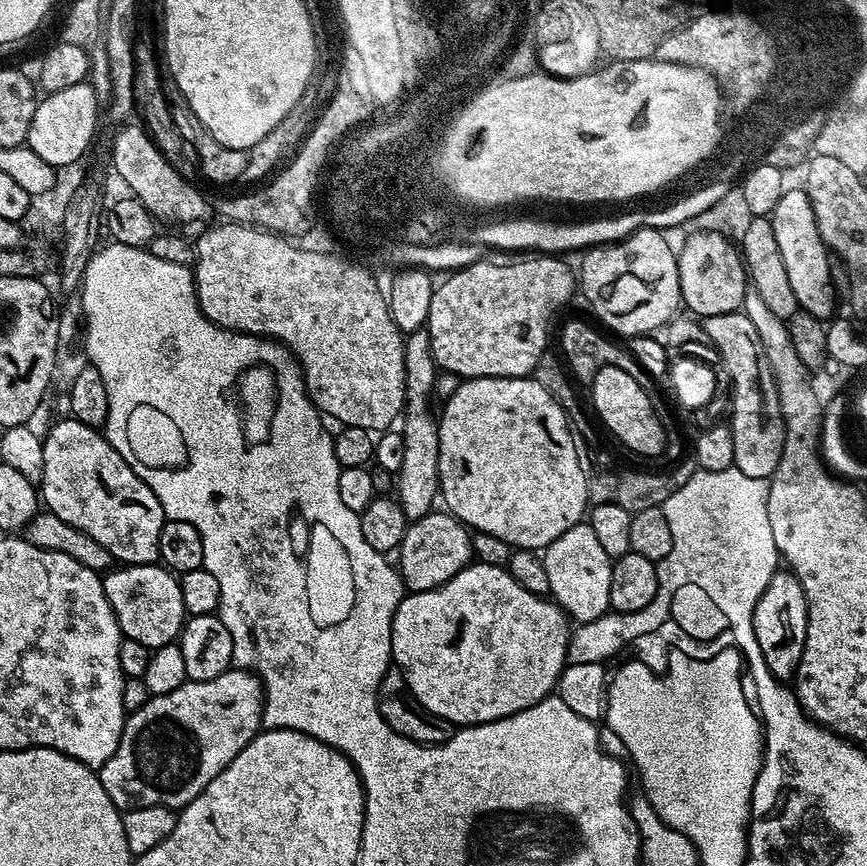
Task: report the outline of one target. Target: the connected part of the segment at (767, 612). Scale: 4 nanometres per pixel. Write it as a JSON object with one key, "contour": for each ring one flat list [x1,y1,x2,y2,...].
{"contour":[[777,570,770,578,762,598,756,603,752,615,754,638,758,638,758,650,762,650,762,658,768,667,768,673,778,682,788,682,796,675,796,667,800,664,802,650,806,646,806,626,808,625,808,603,806,594,798,582,796,573,791,570]]}

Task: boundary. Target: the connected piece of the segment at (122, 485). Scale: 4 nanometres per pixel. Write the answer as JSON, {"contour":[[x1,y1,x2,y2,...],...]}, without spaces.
{"contour":[[65,418,58,422,56,420,51,425,43,441,42,500,47,511,62,518,62,522,70,522,70,526,90,534,94,542,102,542,102,546,110,550,113,561,121,565,157,563,160,558,158,534,162,534,162,526,166,519,164,511,154,490,150,490,150,486,146,486,146,482,138,478,138,474,122,458,122,454,118,454,118,450,110,446,107,436,80,420]]}

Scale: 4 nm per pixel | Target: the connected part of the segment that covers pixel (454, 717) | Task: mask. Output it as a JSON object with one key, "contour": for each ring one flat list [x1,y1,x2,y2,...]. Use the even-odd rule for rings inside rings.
{"contour":[[473,562,468,567,454,574,450,582,446,582,442,587,425,592,408,592,401,600,398,610,394,614,392,623,392,660,395,667,400,669,404,675,404,683,412,696,424,709,438,718,448,720,453,726,471,726,473,724,485,724,501,720,507,716,518,714,530,706,534,706,538,701,544,700,547,696,553,695,556,682,564,673,568,659,568,638,570,635,569,617,563,608,551,599,535,596,530,590,526,590,513,578,507,567,499,564,482,564]]}

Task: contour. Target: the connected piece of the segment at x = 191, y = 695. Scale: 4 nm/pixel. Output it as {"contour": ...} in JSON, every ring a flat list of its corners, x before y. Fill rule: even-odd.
{"contour":[[229,670,218,674,218,678,188,680,182,686,178,686,178,690,174,690,169,696,152,696,137,712,131,713,131,715,125,719,122,738,118,742,118,750,114,750,112,757,98,769,102,786,106,790,106,794,110,794,110,798,114,801,117,808,121,810,141,808,142,806,166,806,173,810,182,809,255,738,257,732,261,731,263,715,264,690,260,683,260,677,251,672]]}

